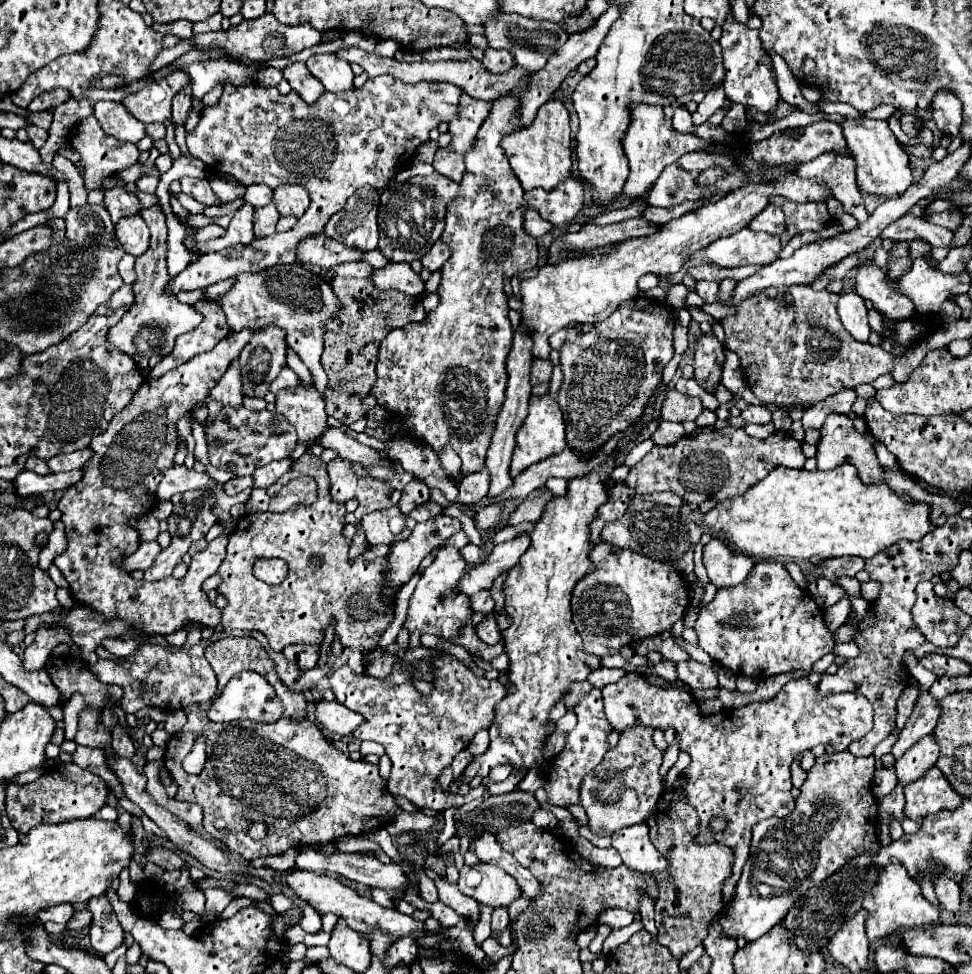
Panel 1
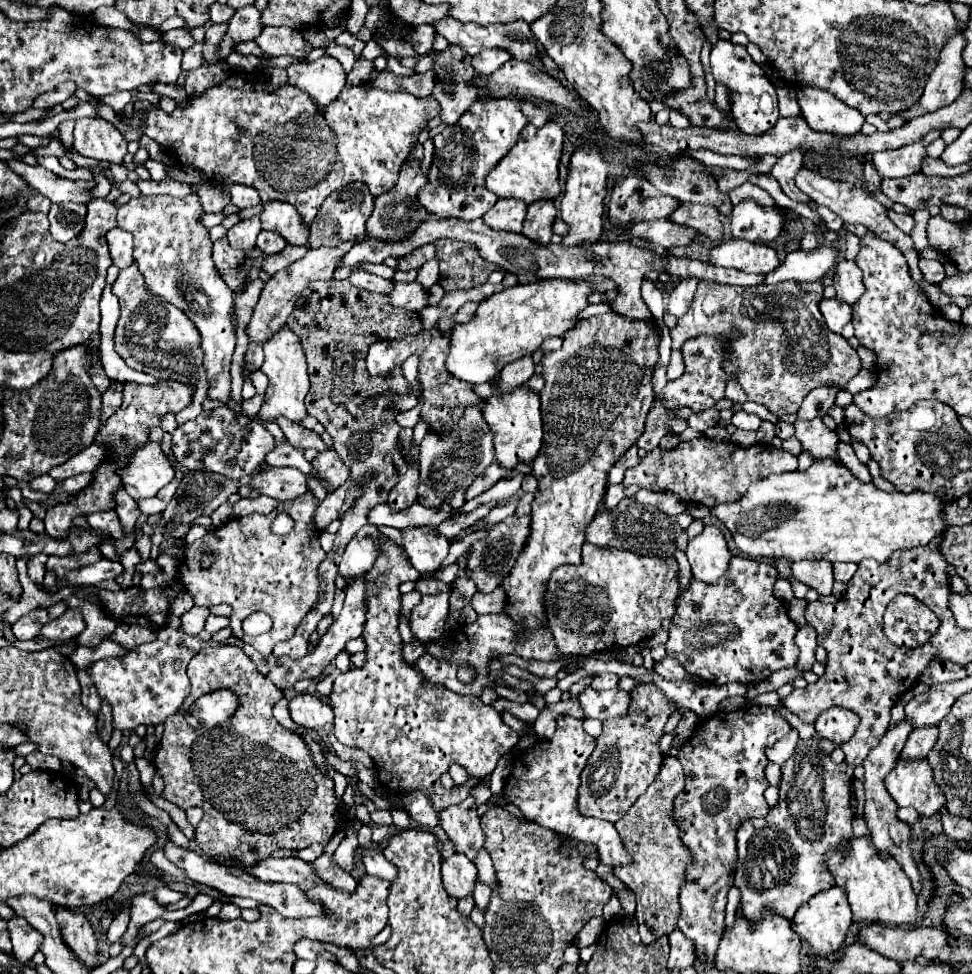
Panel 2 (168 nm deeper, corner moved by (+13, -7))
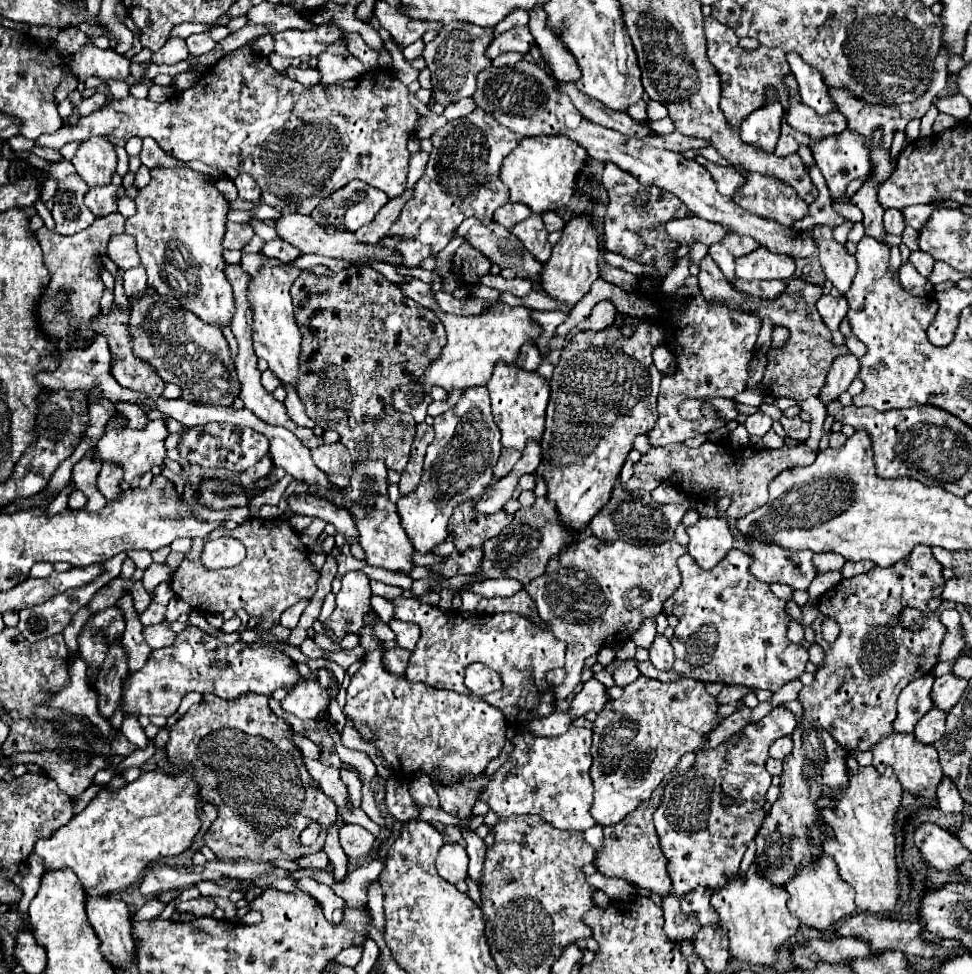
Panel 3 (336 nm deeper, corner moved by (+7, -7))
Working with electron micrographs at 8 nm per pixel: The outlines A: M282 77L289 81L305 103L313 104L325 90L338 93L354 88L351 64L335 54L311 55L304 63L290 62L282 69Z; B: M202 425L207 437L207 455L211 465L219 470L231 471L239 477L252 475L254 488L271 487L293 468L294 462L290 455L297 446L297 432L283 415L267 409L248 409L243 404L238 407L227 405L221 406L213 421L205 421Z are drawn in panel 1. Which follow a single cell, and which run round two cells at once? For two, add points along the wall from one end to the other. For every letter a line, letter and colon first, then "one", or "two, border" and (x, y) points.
A: two, border (304, 63), (305, 69), (325, 89)
B: two, border (289, 456), (286, 455), (283, 458), (273, 460), (258, 467), (252, 474)

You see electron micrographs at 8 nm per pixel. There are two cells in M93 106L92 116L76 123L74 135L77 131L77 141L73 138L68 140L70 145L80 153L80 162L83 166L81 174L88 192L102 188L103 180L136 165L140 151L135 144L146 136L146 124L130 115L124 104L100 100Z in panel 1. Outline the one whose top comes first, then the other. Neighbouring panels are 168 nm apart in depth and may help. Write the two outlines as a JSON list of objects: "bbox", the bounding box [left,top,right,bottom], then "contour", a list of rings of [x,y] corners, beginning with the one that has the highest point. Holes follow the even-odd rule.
[{"bbox":[92,100,146,144],"contour":[[[100,100],[93,104],[92,116],[106,135],[122,142],[136,144],[146,136],[146,124],[130,115],[124,104]]]},{"bbox":[68,116,140,192],"contour":[[[94,116],[83,118],[82,121],[76,123],[74,135],[76,131],[77,141],[70,138],[68,142],[80,153],[80,162],[83,166],[81,174],[88,192],[102,188],[103,180],[137,164],[140,155],[138,147],[134,143],[122,142],[106,135],[98,126],[98,121],[95,120]]]}]

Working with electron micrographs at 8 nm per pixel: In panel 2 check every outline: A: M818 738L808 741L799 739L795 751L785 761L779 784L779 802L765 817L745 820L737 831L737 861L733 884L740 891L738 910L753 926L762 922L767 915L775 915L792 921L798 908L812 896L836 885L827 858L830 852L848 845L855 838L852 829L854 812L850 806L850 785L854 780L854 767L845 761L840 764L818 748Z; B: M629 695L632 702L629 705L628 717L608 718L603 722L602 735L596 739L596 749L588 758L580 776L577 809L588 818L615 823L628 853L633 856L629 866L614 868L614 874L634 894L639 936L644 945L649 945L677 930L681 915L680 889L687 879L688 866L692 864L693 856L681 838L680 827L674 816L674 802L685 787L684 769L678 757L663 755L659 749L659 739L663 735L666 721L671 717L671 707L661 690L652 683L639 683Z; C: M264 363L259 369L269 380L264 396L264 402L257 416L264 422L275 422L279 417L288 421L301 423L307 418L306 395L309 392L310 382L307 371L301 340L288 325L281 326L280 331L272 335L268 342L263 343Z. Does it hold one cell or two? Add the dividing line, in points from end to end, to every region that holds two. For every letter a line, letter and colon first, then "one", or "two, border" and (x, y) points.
A: one
B: two, border (663, 755), (662, 765), (657, 771), (654, 780), (635, 800), (627, 812), (614, 822)
C: one

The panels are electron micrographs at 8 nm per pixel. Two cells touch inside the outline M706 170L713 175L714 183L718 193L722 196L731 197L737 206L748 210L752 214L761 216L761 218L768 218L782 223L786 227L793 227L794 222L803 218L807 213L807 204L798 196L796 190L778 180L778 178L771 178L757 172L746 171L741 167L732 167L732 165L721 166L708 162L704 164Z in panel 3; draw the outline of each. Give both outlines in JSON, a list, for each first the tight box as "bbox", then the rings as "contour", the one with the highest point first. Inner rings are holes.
[{"bbox":[704,162,743,197],"contour":[[[708,162],[704,166],[710,172],[710,175],[713,175],[714,183],[720,195],[731,197],[734,191],[742,187],[743,177],[732,165],[721,166]]]},{"bbox":[731,167,807,227],"contour":[[[735,167],[735,170],[743,177],[743,185],[731,196],[731,201],[734,201],[737,206],[748,210],[752,214],[761,216],[761,218],[768,218],[782,223],[786,227],[793,227],[794,222],[803,218],[807,213],[807,204],[798,196],[796,190],[778,180],[778,178],[771,178],[757,172],[746,171],[741,167]]]}]

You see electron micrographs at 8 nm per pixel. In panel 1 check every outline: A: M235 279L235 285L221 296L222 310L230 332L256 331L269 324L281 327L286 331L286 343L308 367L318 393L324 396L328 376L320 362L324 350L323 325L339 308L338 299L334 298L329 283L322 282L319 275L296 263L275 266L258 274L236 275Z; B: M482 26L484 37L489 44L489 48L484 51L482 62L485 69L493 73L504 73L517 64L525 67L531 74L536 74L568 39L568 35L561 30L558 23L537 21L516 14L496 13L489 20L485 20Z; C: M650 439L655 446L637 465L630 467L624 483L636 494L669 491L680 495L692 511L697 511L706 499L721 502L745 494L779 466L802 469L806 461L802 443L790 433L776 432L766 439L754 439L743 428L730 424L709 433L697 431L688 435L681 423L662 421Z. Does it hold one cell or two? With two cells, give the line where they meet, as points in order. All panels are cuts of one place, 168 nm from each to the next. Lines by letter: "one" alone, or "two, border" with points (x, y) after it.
A: one
B: two, border (489, 48), (504, 48), (512, 55), (515, 63)
C: two, border (685, 433), (672, 444), (655, 445)

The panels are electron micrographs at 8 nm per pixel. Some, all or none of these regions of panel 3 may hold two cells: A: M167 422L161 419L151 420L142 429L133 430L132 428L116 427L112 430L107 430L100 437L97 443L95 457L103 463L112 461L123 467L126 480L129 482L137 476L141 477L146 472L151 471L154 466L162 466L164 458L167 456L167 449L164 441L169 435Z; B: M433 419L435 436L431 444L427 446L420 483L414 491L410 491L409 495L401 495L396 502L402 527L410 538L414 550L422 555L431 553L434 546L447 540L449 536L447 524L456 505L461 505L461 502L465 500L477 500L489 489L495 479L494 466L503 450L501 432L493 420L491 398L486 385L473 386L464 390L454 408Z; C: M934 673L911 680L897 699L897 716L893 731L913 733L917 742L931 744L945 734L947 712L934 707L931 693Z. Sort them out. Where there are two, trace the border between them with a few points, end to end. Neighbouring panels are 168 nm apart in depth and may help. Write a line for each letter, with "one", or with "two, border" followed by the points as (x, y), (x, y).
A: one
B: one
C: two, border (933, 707), (915, 724), (913, 732)

